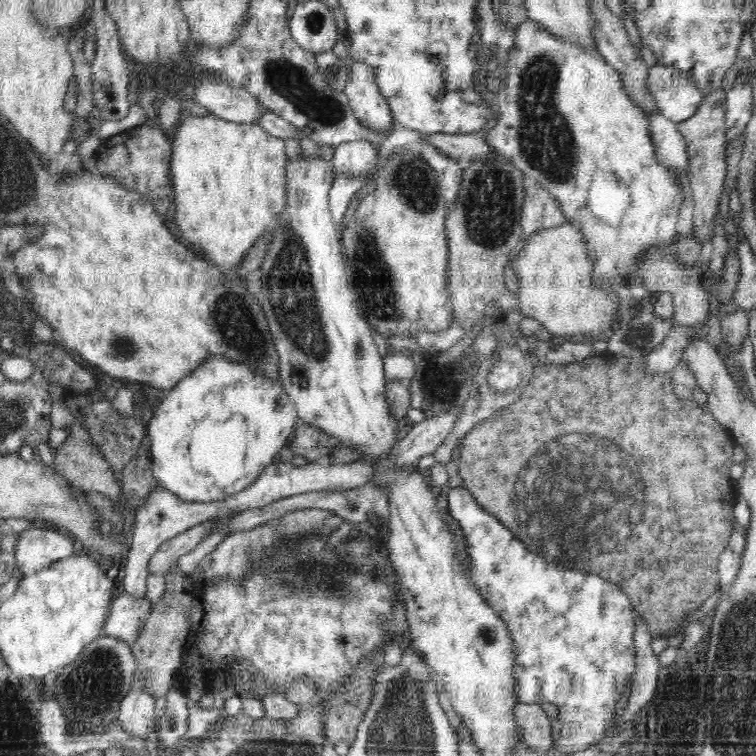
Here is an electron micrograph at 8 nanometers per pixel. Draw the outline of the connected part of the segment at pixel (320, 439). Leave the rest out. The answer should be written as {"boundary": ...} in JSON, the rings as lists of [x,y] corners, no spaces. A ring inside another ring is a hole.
{"boundary":[[[304,422],[293,429],[288,444],[292,455],[304,456],[308,463],[327,462],[334,445],[340,445],[336,438],[327,435],[322,429]]]}

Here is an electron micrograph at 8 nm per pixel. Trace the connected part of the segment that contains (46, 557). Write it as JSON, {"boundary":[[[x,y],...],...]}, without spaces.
{"boundary":[[[31,527],[19,534],[15,546],[15,570],[20,576],[46,568],[49,564],[74,555],[74,539],[59,530]]]}

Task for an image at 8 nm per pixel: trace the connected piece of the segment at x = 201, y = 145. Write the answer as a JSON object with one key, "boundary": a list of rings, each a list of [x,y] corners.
{"boundary":[[[210,114],[207,116],[190,115],[180,123],[177,131],[170,135],[172,152],[170,157],[170,188],[174,191],[174,204],[176,204],[176,224],[180,228],[179,233],[184,236],[184,240],[197,248],[204,257],[210,259],[213,264],[223,271],[232,271],[240,266],[240,261],[244,254],[252,248],[254,242],[263,236],[270,226],[276,222],[276,218],[284,212],[287,202],[287,164],[289,161],[284,139],[272,136],[265,128],[256,123],[233,123],[222,120]]]}

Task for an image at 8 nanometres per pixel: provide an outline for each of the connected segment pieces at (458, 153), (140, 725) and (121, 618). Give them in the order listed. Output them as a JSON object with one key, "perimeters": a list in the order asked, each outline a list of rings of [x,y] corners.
{"perimeters":[[[[491,119],[478,132],[468,134],[434,132],[434,134],[426,134],[426,138],[430,144],[440,149],[446,156],[452,157],[465,167],[468,167],[470,162],[488,158],[488,154],[494,151],[489,146],[488,141],[484,139],[484,134],[494,128],[496,123],[496,120]]],[[[141,675],[133,681],[130,693],[120,704],[120,716],[118,716],[118,728],[136,736],[146,739],[156,733],[155,716],[156,698],[144,691],[144,682]]],[[[122,588],[115,591],[110,615],[104,623],[104,634],[132,644],[142,632],[145,618],[152,608],[147,598],[136,600]]]]}

